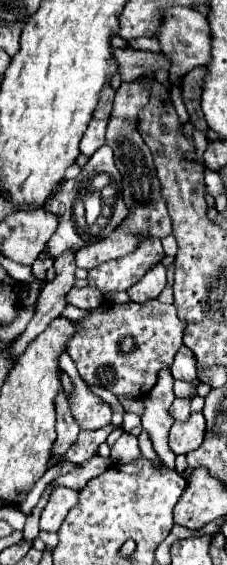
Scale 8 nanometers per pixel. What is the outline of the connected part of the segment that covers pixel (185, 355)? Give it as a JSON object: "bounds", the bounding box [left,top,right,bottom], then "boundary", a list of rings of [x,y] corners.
{"bounds":[170,346,196,382],"boundary":[[[182,346],[180,352],[174,358],[174,364],[170,368],[174,380],[184,380],[184,382],[194,382],[196,380],[196,358],[190,348]]]}

